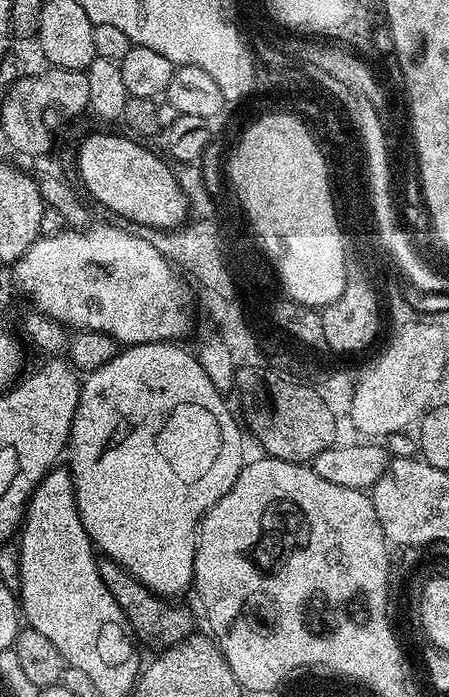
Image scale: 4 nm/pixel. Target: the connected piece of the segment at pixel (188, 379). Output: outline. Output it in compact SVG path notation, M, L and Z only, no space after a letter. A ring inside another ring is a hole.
M161 342L159 344L134 344L124 346L117 351L110 362L98 366L98 370L87 373L80 386L80 405L74 414L72 429L68 435L66 449L66 464L72 474L72 485L76 491L76 505L82 518L82 526L90 537L93 545L107 559L122 565L138 582L142 582L155 595L165 598L180 598L184 591L193 587L194 554L196 553L196 533L200 519L234 486L238 474L244 468L244 436L228 409L225 393L220 392L210 382L210 374L202 370L199 359L192 356L176 342Z

